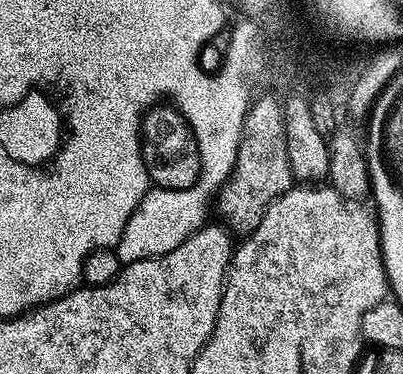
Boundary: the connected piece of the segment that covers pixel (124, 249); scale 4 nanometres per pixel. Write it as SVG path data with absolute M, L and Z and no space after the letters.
M199 178L192 186L184 189L162 189L151 187L133 211L131 218L125 223L124 233L115 248L122 264L147 260L150 257L163 256L170 253L191 234L197 232L207 223L206 216L215 207L219 189L209 179Z

